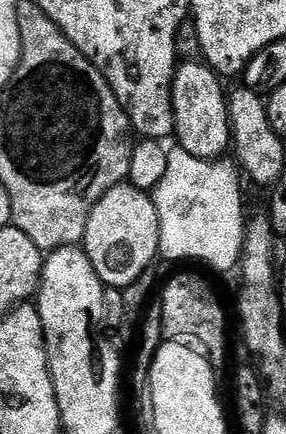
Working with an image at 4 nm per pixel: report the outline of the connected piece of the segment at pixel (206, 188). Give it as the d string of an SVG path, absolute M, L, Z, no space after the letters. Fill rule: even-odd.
M181 147L169 150L167 170L152 190L160 235L158 252L170 261L203 261L218 273L237 270L246 239L248 217L242 214L239 170L226 159L196 159Z

